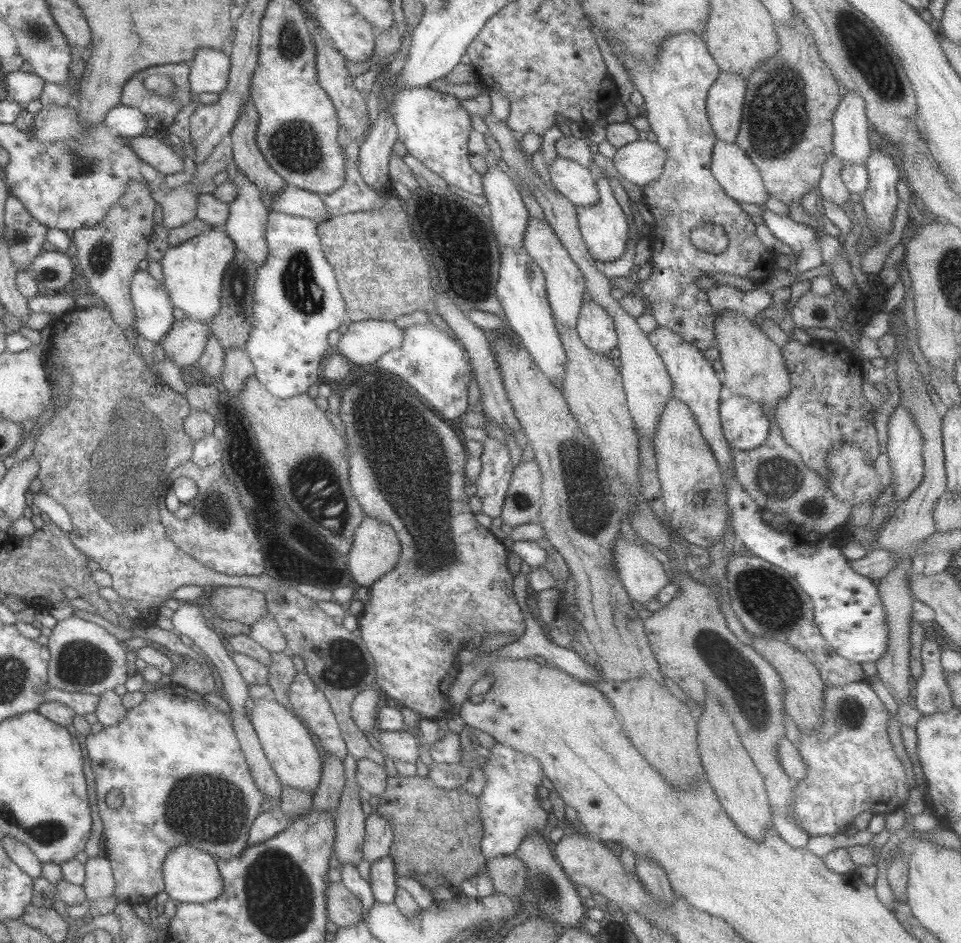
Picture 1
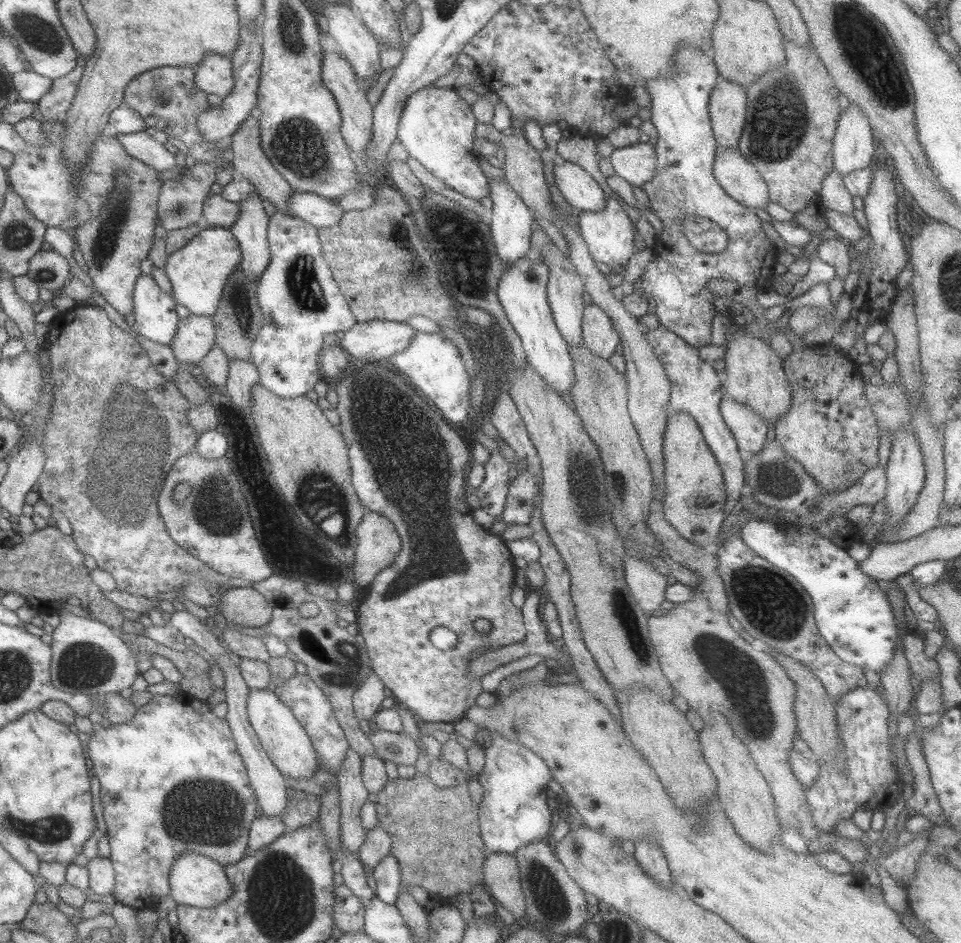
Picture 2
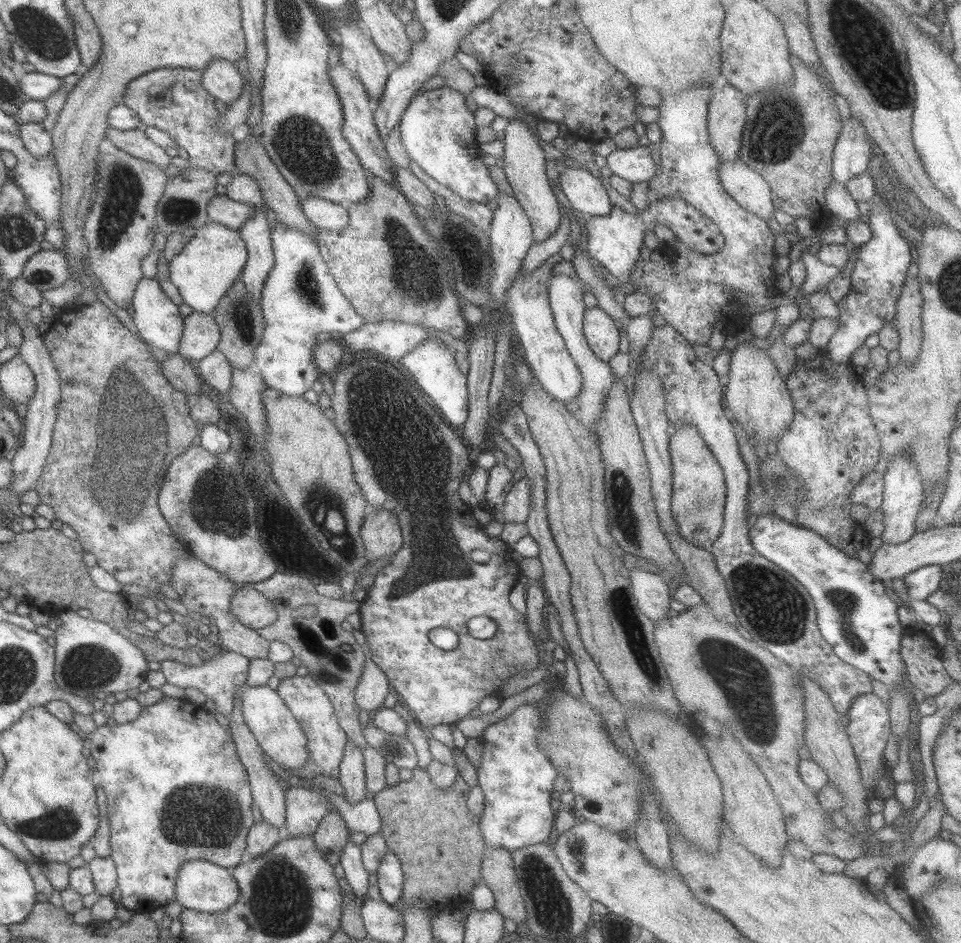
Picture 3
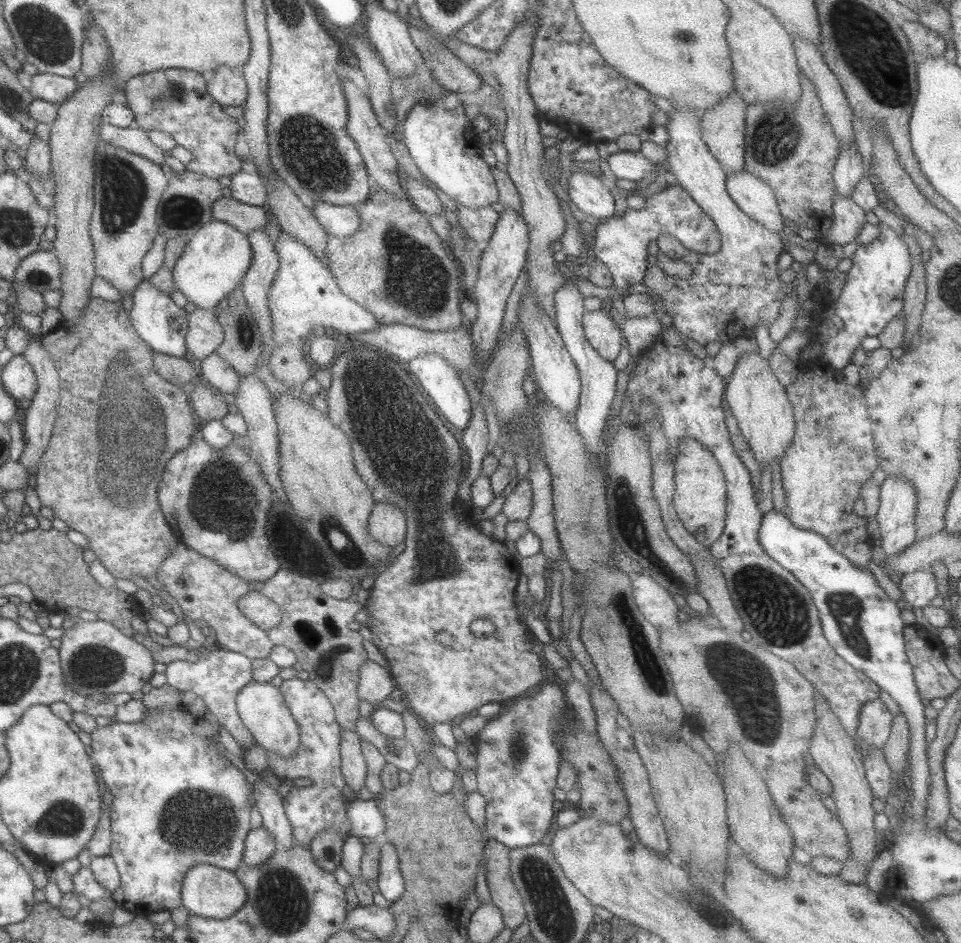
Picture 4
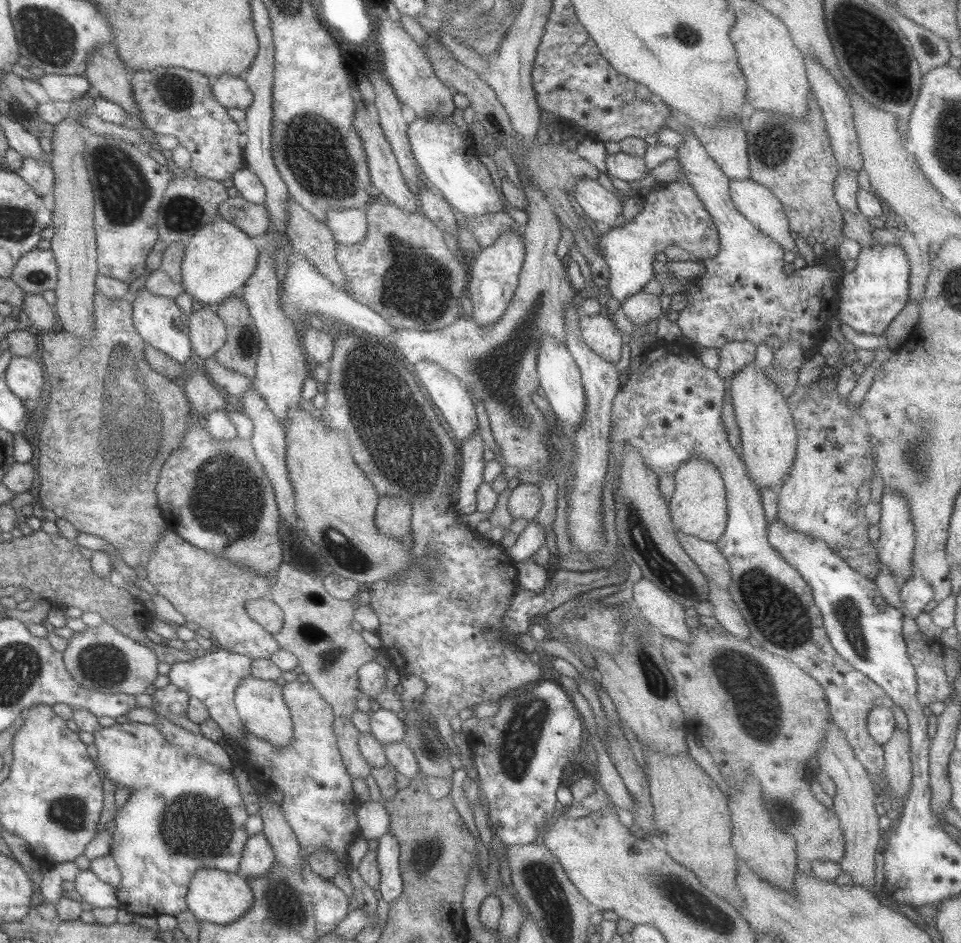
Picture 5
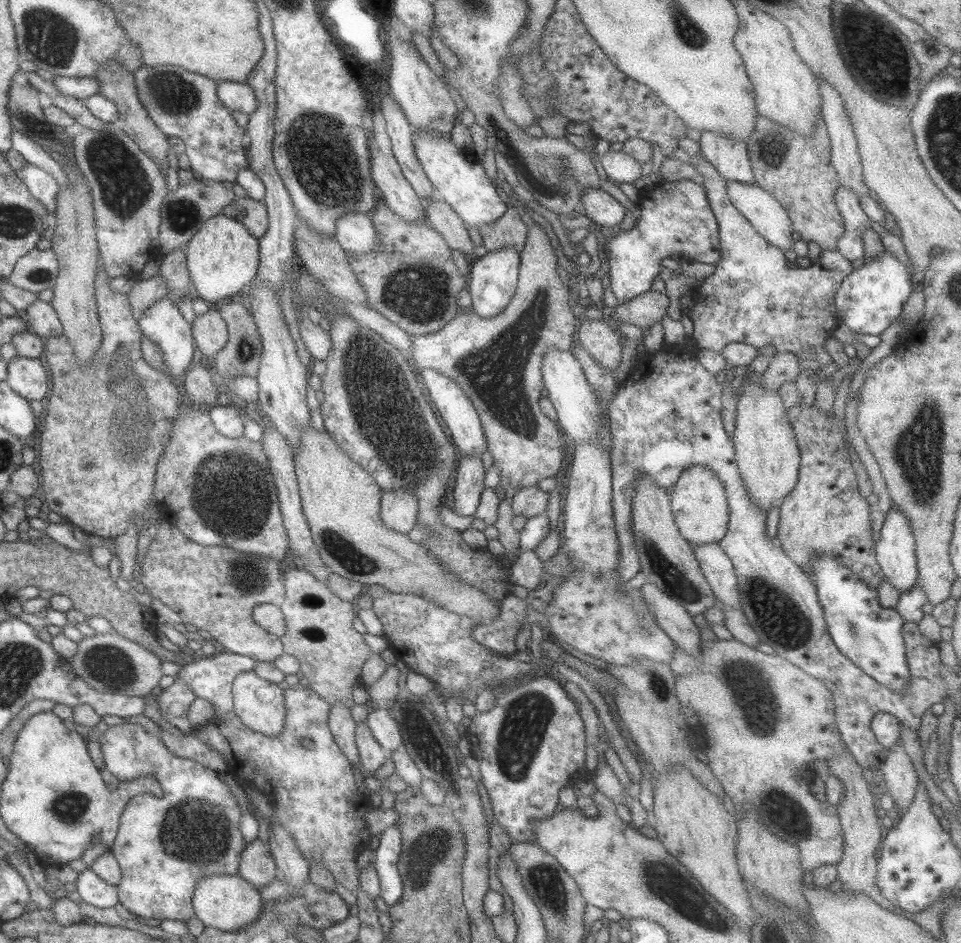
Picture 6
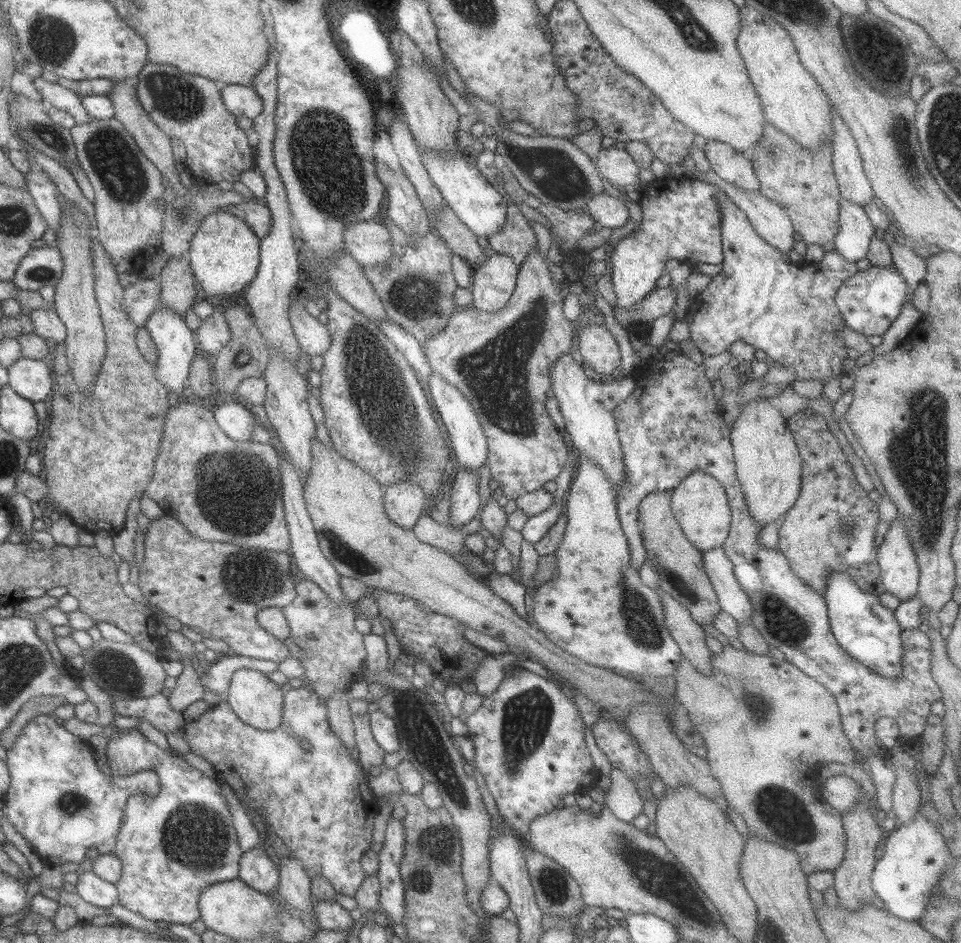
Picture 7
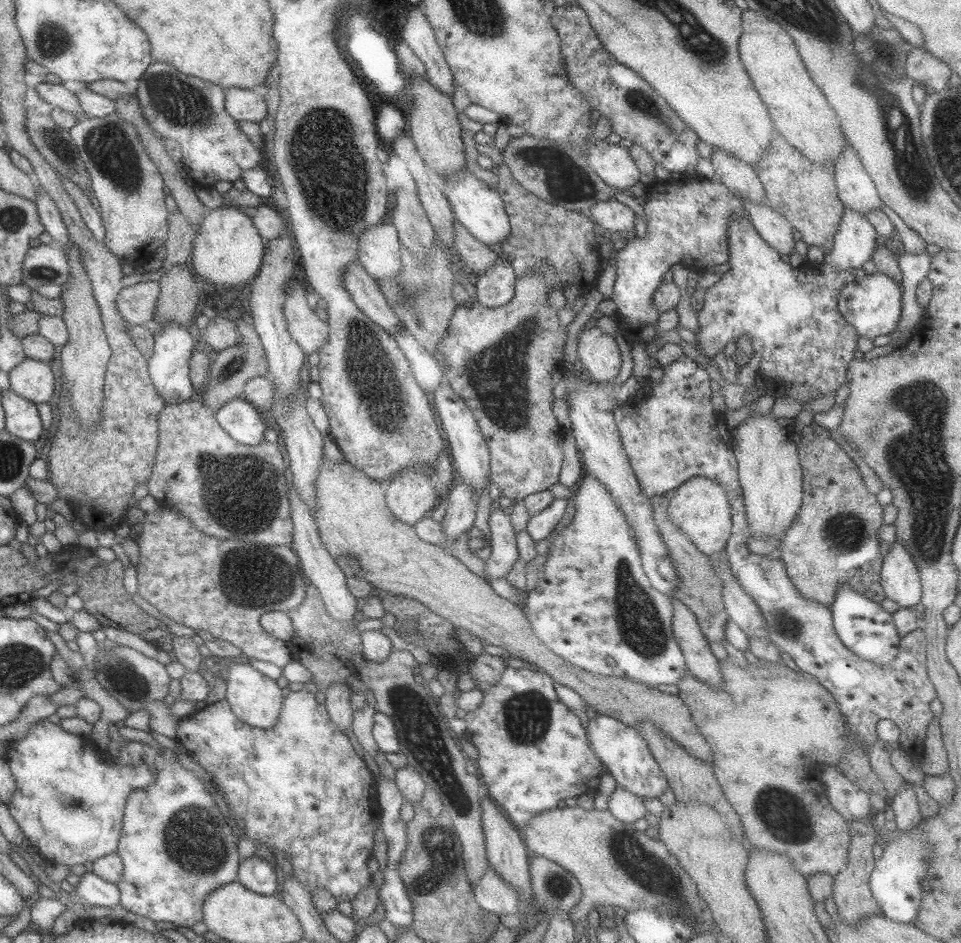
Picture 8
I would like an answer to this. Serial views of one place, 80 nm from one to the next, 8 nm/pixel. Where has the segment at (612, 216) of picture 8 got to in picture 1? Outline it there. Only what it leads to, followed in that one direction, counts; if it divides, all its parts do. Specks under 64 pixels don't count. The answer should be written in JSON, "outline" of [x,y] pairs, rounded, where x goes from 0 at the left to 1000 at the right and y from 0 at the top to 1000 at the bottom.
{"outline":[[[580,165],[569,175],[575,196],[598,218],[614,218],[622,214],[623,206],[615,182],[593,170]]]}

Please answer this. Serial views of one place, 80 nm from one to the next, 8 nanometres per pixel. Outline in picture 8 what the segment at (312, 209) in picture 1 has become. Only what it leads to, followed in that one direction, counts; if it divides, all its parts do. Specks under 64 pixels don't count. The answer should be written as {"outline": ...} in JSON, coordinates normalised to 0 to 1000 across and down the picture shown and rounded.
{"outline":[[[395,236],[371,252],[373,277],[391,297],[409,296],[418,284],[417,256],[412,241]]]}

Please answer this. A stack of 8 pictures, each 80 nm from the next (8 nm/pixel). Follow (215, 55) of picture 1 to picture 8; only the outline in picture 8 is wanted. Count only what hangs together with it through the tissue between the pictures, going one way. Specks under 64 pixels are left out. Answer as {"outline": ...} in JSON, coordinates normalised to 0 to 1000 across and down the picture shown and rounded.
{"outline":[[[241,91],[234,94],[234,115],[247,128],[271,129],[278,123],[278,110],[272,95]]]}

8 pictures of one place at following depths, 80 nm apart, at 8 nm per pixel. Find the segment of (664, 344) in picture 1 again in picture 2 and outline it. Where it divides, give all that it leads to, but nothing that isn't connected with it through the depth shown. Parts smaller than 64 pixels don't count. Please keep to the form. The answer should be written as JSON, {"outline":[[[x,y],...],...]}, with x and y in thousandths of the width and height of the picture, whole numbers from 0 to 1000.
{"outline":[[[689,345],[678,351],[673,350],[672,353],[674,363],[678,366],[683,378],[691,387],[694,400],[699,408],[696,426],[697,437],[714,436],[726,449],[736,472],[743,480],[751,497],[757,517],[757,528],[769,533],[770,521],[775,515],[775,483],[769,479],[763,460],[752,444],[748,431],[751,422],[754,421],[753,408],[748,402],[742,385],[733,383],[726,376],[726,370],[723,367],[717,366],[711,358],[708,358],[708,356]]]}

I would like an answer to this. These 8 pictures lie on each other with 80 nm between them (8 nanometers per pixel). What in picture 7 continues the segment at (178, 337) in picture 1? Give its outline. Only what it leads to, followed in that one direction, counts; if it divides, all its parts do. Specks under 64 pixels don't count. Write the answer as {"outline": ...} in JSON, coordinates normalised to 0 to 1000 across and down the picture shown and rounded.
{"outline":[[[227,330],[212,337],[203,354],[207,371],[219,380],[224,379],[231,368],[237,365],[240,357],[235,337]]]}

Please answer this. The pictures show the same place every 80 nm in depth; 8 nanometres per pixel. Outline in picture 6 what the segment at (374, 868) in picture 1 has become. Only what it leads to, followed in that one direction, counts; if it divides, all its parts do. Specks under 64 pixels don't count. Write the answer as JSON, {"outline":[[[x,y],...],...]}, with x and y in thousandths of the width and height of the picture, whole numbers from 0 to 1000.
{"outline":[[[412,874],[406,875],[396,883],[392,909],[388,913],[396,935],[394,957],[402,963],[412,960],[419,947],[419,931],[414,918],[418,900],[418,883]]]}

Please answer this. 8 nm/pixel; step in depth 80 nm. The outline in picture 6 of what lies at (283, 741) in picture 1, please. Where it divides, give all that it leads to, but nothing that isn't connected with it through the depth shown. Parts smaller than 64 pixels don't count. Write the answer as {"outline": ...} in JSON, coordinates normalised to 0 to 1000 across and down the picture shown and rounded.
{"outline":[[[263,712],[249,715],[242,723],[243,756],[266,777],[289,780],[297,773],[299,751],[294,731],[287,724],[271,719]]]}

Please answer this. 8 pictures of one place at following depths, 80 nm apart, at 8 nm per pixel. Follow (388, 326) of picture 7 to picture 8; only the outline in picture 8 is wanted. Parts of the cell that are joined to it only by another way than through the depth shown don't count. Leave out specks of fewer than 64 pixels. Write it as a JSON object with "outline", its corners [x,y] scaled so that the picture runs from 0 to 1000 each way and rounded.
{"outline":[[[425,351],[408,354],[416,371],[424,378],[429,394],[441,416],[453,415],[462,404],[461,392],[453,379],[447,375]]]}

